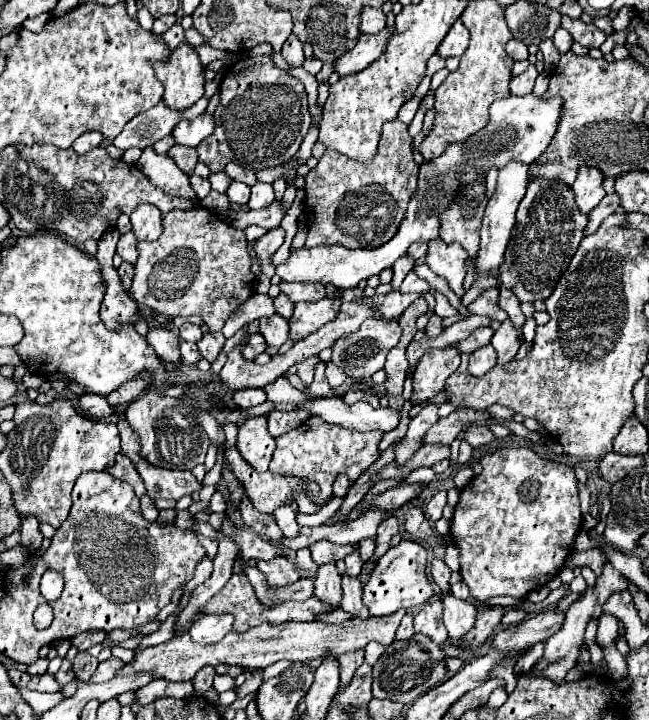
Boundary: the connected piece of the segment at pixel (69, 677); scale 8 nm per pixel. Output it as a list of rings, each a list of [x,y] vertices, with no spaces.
[[[62,660],[62,666],[60,670],[56,672],[56,680],[60,686],[66,686],[68,682],[72,682],[76,676],[74,676],[74,670],[72,670],[72,662],[70,660]]]

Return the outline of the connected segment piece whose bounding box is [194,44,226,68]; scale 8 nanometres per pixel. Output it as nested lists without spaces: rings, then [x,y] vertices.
[[[194,46],[194,50],[198,50],[198,58],[200,58],[200,62],[202,62],[202,68],[208,68],[208,64],[210,62],[214,62],[214,60],[220,60],[220,58],[224,58],[226,56],[226,52],[222,52],[222,50],[214,50],[214,48],[210,48],[210,46]]]

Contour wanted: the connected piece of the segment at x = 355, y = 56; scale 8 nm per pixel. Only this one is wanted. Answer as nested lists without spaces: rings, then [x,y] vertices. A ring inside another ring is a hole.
[[[388,14],[388,24],[386,28],[380,32],[380,34],[374,34],[374,36],[368,36],[368,34],[362,34],[358,38],[358,44],[348,50],[338,62],[336,62],[336,72],[340,76],[346,76],[346,74],[354,74],[354,72],[360,72],[364,70],[366,66],[370,66],[370,62],[378,60],[380,54],[384,54],[386,50],[386,42],[390,40],[390,30],[394,30],[394,14]]]

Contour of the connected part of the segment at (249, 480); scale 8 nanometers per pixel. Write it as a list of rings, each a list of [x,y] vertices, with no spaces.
[[[236,446],[228,448],[224,452],[224,458],[230,470],[234,470],[238,478],[242,478],[242,484],[246,486],[246,496],[250,498],[254,508],[260,512],[272,514],[280,504],[292,504],[294,500],[290,500],[288,494],[294,488],[300,488],[306,494],[306,484],[300,484],[298,478],[272,476],[272,472],[260,474],[254,468],[250,468],[250,464],[238,454]]]

